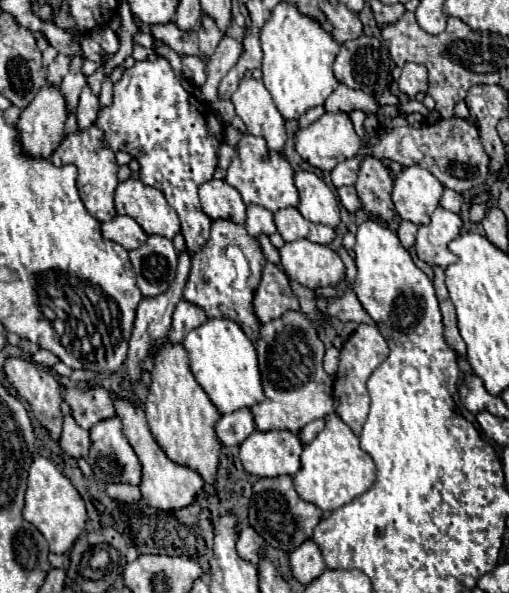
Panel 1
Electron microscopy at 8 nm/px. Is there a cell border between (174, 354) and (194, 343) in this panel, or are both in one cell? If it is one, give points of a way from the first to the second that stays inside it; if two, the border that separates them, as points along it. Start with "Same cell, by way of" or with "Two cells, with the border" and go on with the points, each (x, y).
Two cells, with the border (182, 344), (187, 351), (190, 369), (196, 381), (204, 389), (206, 395), (208, 395), (210, 401), (216, 406), (221, 415)

